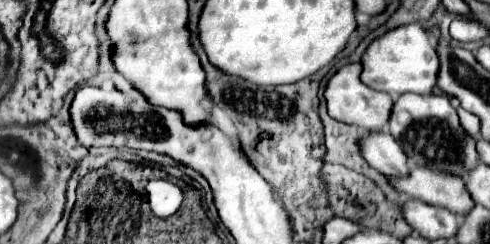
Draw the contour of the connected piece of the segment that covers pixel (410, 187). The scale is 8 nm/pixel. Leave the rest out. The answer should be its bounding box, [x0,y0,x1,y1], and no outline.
[388,169,474,221]

